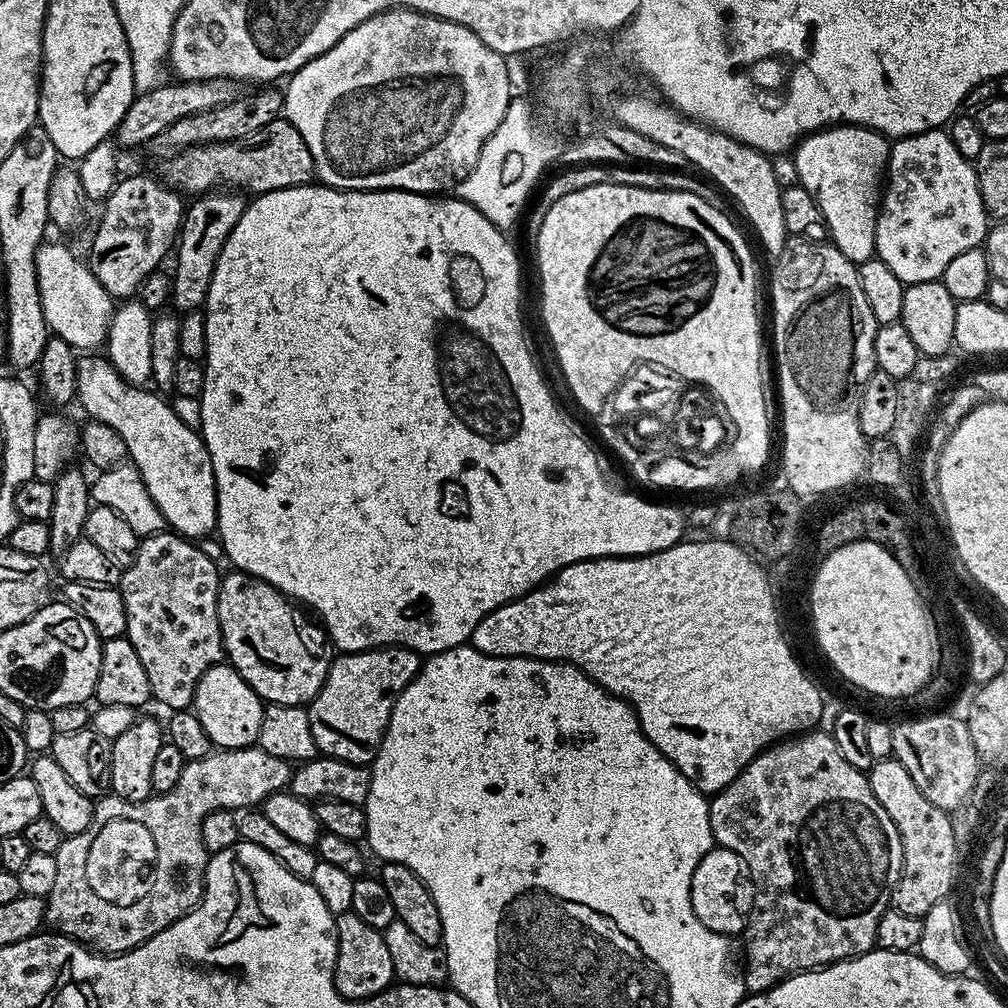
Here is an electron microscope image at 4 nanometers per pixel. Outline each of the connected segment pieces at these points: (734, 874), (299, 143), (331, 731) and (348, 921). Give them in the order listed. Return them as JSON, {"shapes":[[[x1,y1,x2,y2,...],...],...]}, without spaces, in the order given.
{"shapes":[[[714,846,707,852,694,874,691,875,690,900,694,914,708,930,734,938,741,935,747,924,747,915,752,911,755,888,749,867,740,854]],[[287,118,262,126,262,130,244,140,199,144,193,148,181,148,169,156,172,157,161,166,159,175,168,187,181,194,203,194,221,186,239,186,241,189,249,188,252,194,263,194,283,188,303,188,317,179,314,154,310,154,306,138,298,134]],[[395,646,337,655,326,674,326,682,307,705,310,731,314,734,317,753,338,758,342,762,371,765,382,746,382,738,386,734,386,726,390,722,394,702,400,691,419,674,421,663,421,653]],[[352,911,339,913,336,916,334,986,340,997,343,1000,368,1000,393,987,395,980,394,961,390,959,383,931,362,922,362,918]]]}

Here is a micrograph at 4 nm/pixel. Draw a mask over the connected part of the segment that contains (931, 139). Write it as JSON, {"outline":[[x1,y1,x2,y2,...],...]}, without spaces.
{"outline":[[933,130,918,136,905,136,891,145,886,183,882,188,882,199,876,214,875,255,886,262,894,274,898,274,903,284,907,286,927,280,940,280,953,258,985,243,989,227,990,217,978,190,973,161,958,154,958,146,954,146,947,131]]}

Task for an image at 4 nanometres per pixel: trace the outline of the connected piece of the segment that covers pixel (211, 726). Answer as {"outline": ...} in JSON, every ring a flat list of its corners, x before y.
{"outline":[[227,662,210,666,210,670,202,674,192,699,198,722,202,722,202,730,206,730,209,741,217,749,253,747,262,726,264,706,265,701,240,677,238,670]]}

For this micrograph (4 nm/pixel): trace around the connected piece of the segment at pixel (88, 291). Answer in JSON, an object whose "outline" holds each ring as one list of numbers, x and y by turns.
{"outline":[[41,244,36,252,38,290,42,298,42,314,48,323,51,335,65,340,77,350,96,350,108,338,114,311,110,293,102,290,102,282,94,278,83,259,79,260,64,244]]}

